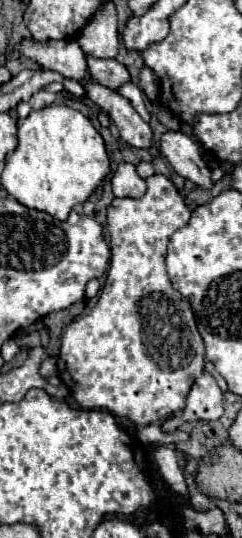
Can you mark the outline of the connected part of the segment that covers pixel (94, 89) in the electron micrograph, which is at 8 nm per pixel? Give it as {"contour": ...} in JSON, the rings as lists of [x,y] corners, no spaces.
{"contour":[[[83,84],[87,88],[87,96],[105,112],[109,112],[109,116],[113,118],[113,122],[117,124],[121,138],[135,146],[135,148],[143,148],[149,150],[153,146],[153,132],[149,128],[149,124],[133,110],[133,106],[129,104],[129,100],[121,98],[115,90],[109,90],[101,84]]]}

